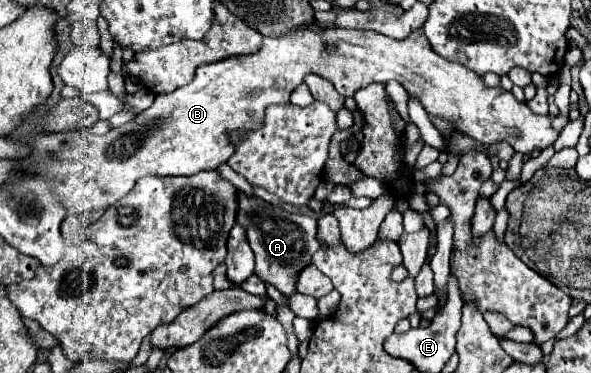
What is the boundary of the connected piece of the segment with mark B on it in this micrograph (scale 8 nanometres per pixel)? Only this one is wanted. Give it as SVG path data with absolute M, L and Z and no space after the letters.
M291 29L283 33L281 37L263 37L261 49L253 55L235 55L227 57L217 63L207 63L197 67L195 77L191 83L175 89L173 93L159 93L155 97L155 103L137 115L133 121L111 129L107 135L97 137L89 131L67 131L67 133L47 133L39 135L35 139L29 139L27 143L33 147L31 157L21 159L23 169L31 167L31 173L45 173L51 177L55 193L61 195L63 205L67 207L69 215L89 213L97 209L107 209L113 203L117 203L123 195L127 195L135 183L145 175L165 177L165 175L195 175L203 169L217 169L221 163L225 163L233 153L235 145L229 139L229 133L237 131L239 137L245 137L245 133L251 133L259 129L265 121L265 109L273 103L289 103L289 97L295 87L299 87L305 79L305 75L315 73L319 77L325 77L335 85L339 95L351 97L357 89L367 87L369 83L381 83L387 81L399 81L409 97L415 97L421 101L423 109L429 115L447 119L455 131L459 131L465 137L475 139L481 145L493 145L499 141L507 141L515 151L529 155L535 149L545 149L553 145L559 137L559 131L551 127L549 115L535 115L527 103L519 103L513 93L501 89L501 87L487 87L483 79L467 69L465 65L447 61L439 57L423 37L423 29L411 31L405 39L397 41L385 35L379 35L375 31L361 31L361 29L323 29L323 31L311 31L311 29Z

